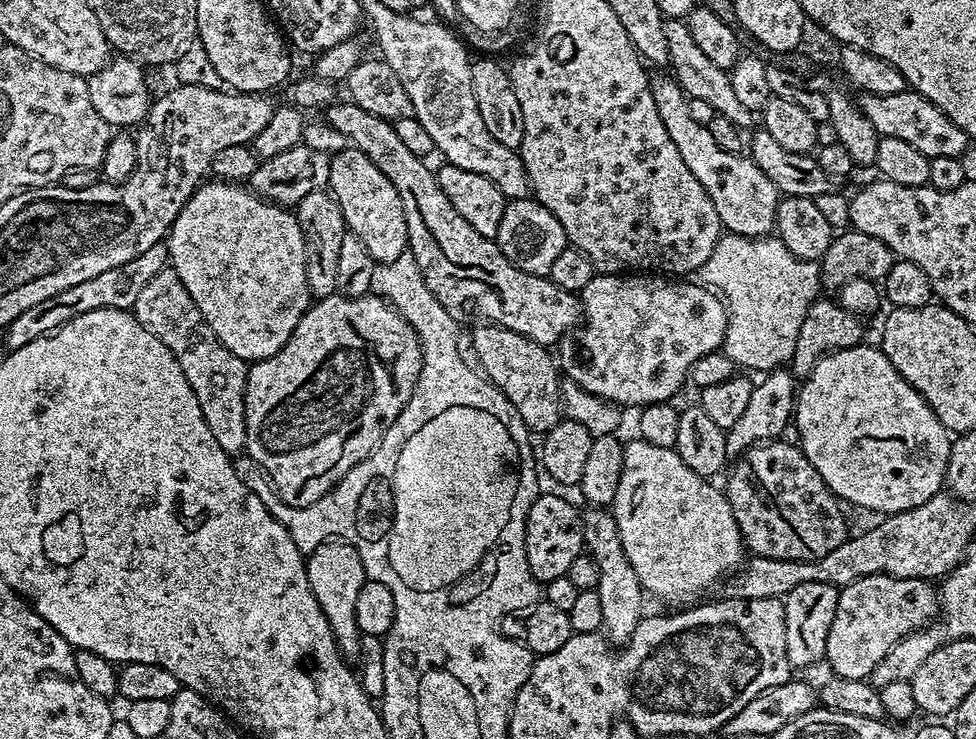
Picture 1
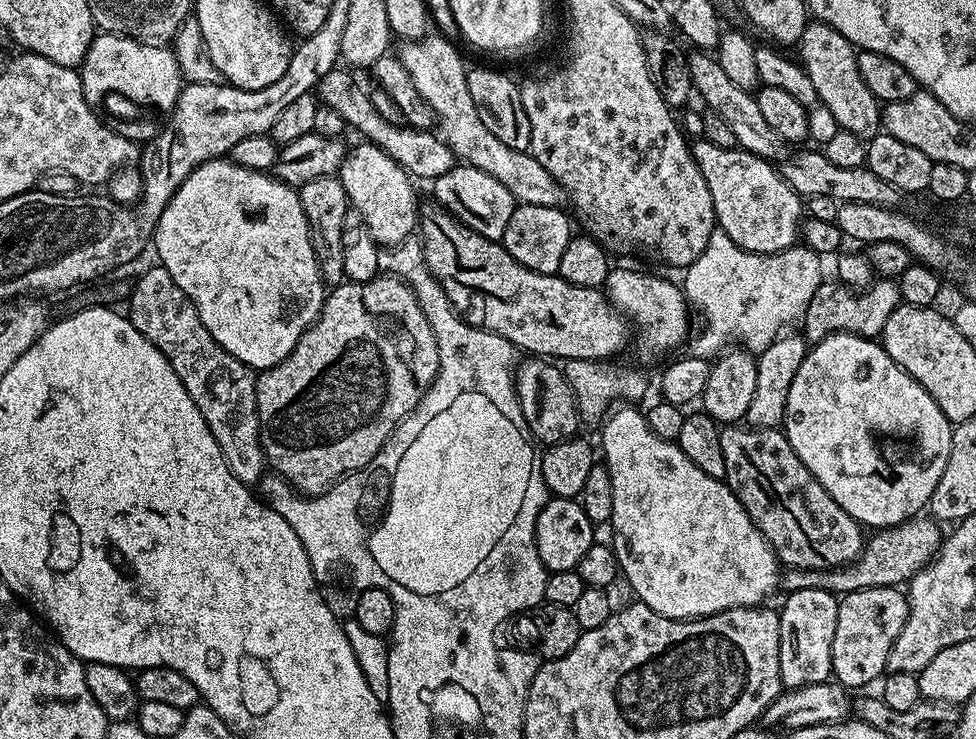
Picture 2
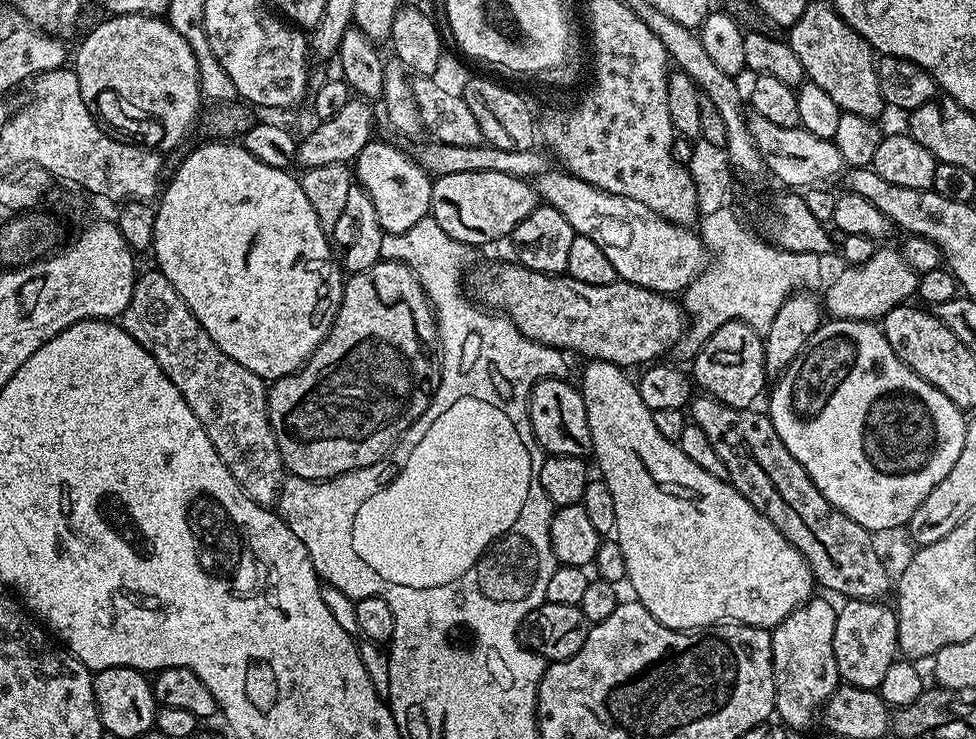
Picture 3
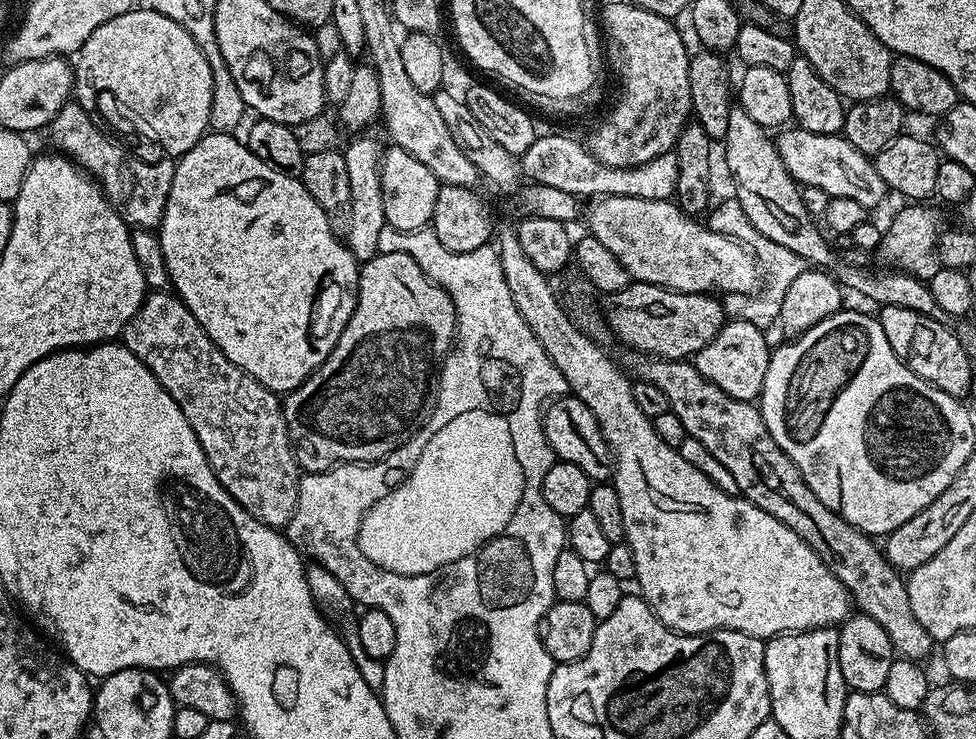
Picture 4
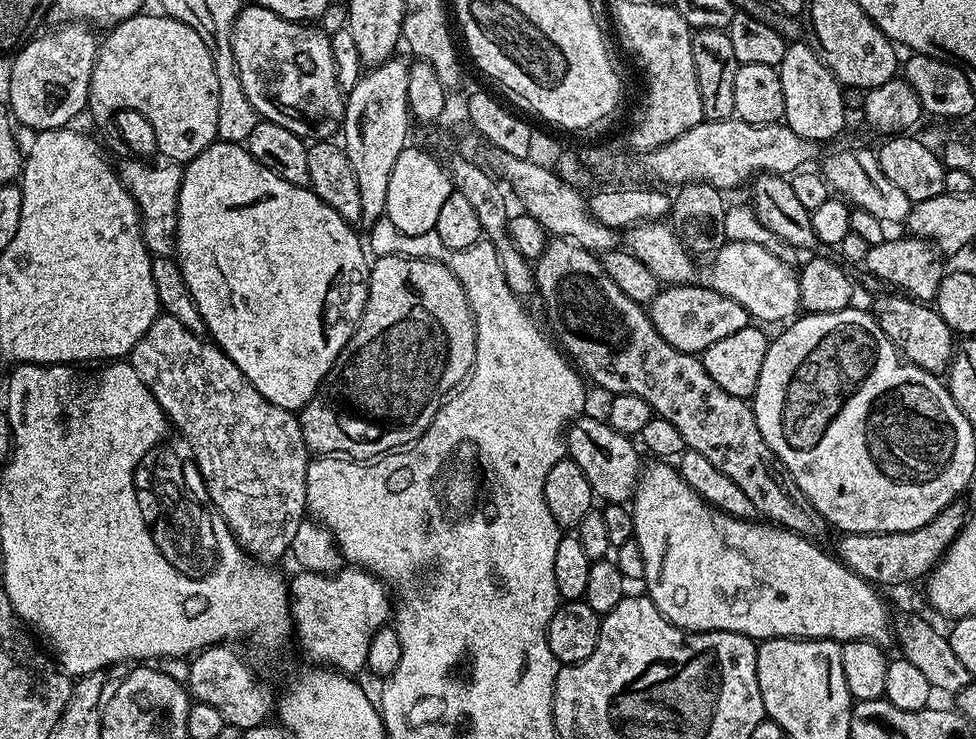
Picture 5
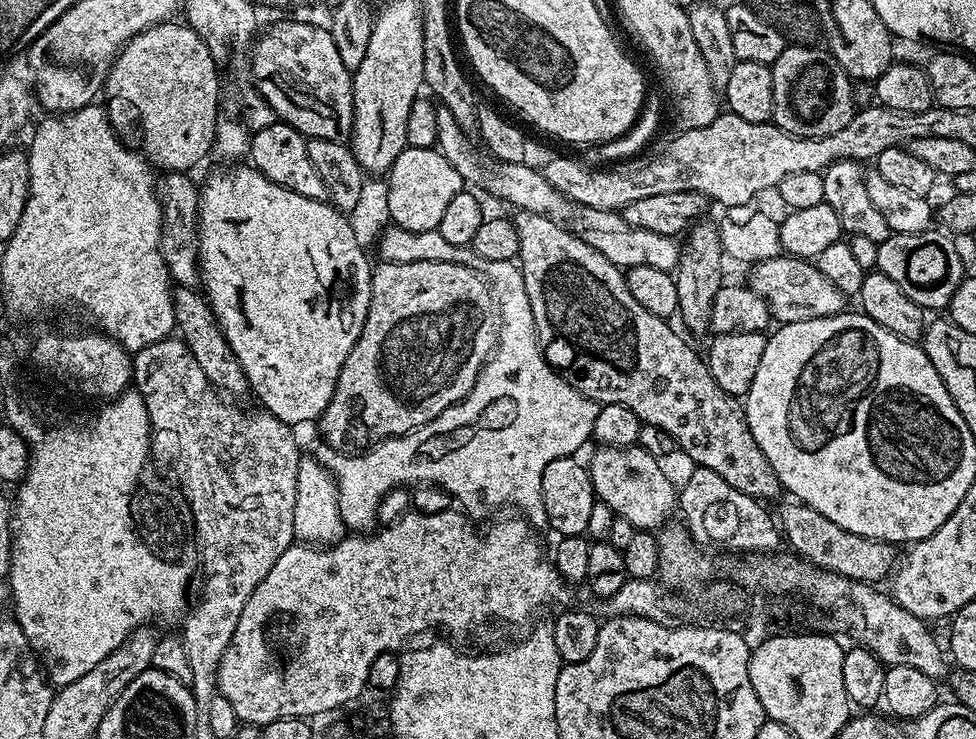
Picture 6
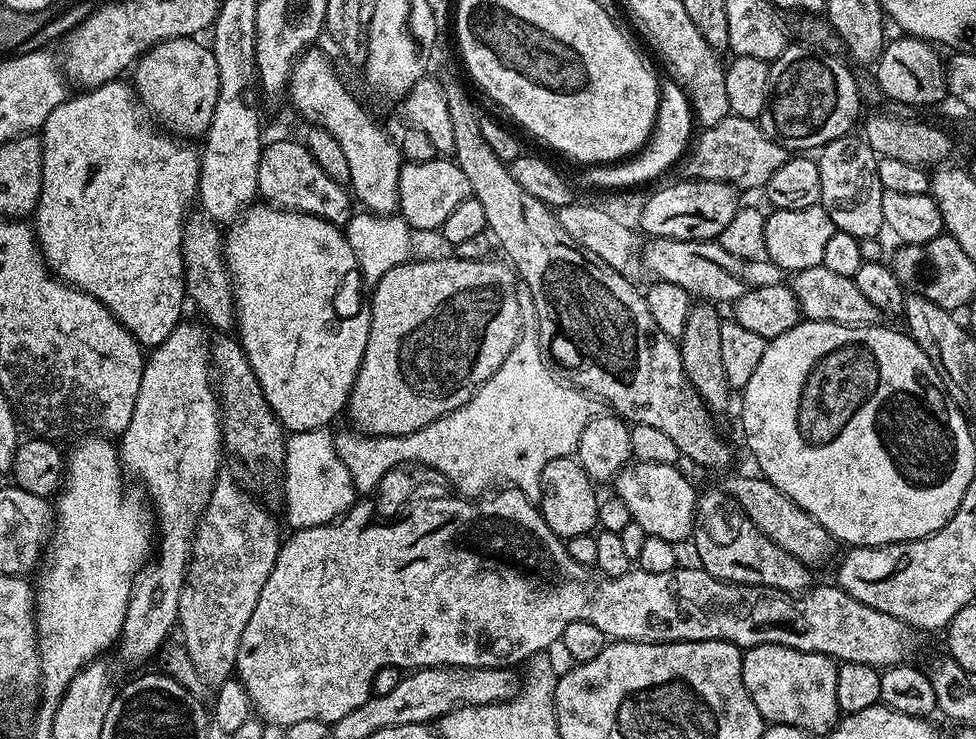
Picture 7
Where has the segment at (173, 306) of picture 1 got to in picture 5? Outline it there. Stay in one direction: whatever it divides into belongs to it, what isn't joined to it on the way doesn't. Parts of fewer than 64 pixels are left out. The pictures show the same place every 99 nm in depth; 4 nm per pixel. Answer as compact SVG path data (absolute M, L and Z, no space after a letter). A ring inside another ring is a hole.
M167 314L157 316L150 326L150 330L146 330L146 334L142 334L142 338L136 343L130 354L130 362L134 366L134 370L138 370L138 378L142 378L142 382L146 382L150 394L154 394L158 406L162 406L165 416L168 417L169 425L179 433L184 444L185 442L188 443L189 449L187 448L187 451L195 460L197 470L202 474L204 485L209 492L209 498L212 500L214 508L220 512L222 518L229 524L229 528L236 536L241 548L249 557L256 556L252 558L257 561L276 562L272 560L278 559L283 552L285 555L291 549L294 534L298 534L298 526L305 523L306 513L308 512L306 470L308 469L310 453L306 442L302 438L297 413L288 412L282 406L274 406L274 402L262 398L262 394L258 394L258 390L254 390L254 386L242 374L242 370L238 370L238 366L234 366L232 359L221 348L217 348L215 343L209 342L203 335L186 330L186 326L182 326L182 322L178 322L178 318Z

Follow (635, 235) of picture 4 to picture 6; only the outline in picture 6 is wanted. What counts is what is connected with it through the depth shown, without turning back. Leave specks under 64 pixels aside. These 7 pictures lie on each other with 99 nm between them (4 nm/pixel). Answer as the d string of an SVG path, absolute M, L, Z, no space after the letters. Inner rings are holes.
M781 254L761 261L760 264L755 265L754 272L756 277L750 280L750 287L766 301L772 312L773 321L780 324L793 324L814 318L837 316L839 312L845 311L844 292L838 290L838 286L834 286L834 282L830 282L830 278L826 278L813 261Z

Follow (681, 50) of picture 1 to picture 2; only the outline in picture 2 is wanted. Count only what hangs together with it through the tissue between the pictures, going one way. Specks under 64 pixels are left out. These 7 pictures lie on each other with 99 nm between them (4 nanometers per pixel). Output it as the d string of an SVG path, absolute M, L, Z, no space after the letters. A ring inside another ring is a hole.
M704 50L693 51L689 55L688 65L695 95L701 96L708 103L707 107L716 112L722 118L722 122L726 122L726 126L730 126L739 147L743 148L745 152L753 152L754 155L769 162L780 162L785 159L786 143L778 134L774 134L774 130L770 130L770 125L762 115L762 110L758 110L755 95L747 88L734 86L734 82L730 82L730 78L726 78L715 55Z

